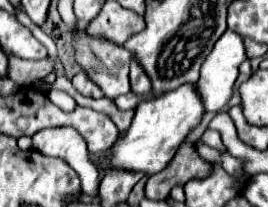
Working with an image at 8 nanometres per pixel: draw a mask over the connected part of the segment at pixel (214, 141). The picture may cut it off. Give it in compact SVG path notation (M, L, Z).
M206 129L206 131L204 131L204 135L196 141L196 145L208 145L208 147L212 147L212 149L220 151L220 153L226 153L226 149L224 149L224 143L222 143L220 135L218 135L216 131L212 131L212 129Z

